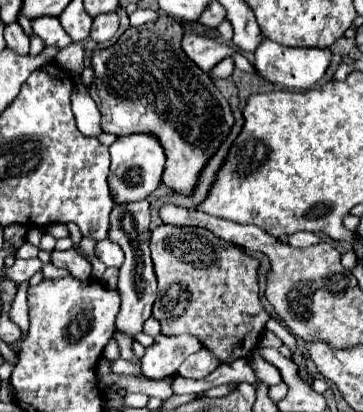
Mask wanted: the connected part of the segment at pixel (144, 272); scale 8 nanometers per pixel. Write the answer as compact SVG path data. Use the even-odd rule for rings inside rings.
M138 201L130 203L126 207L114 205L112 215L110 215L110 233L108 239L118 243L122 251L126 253L126 261L120 267L120 277L118 277L118 291L122 295L122 309L116 319L116 331L128 335L134 339L140 331L144 321L152 315L152 303L156 299L156 275L150 259L150 203L148 201Z

